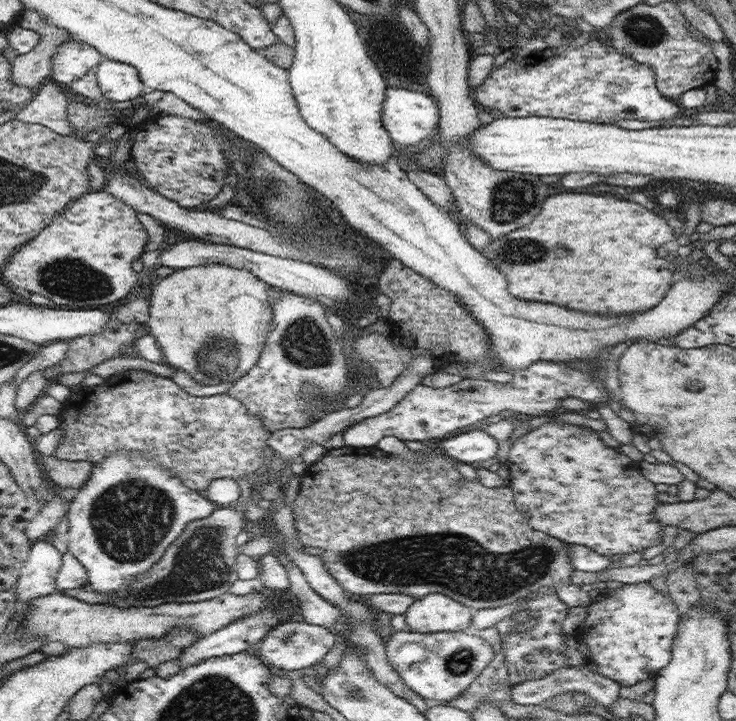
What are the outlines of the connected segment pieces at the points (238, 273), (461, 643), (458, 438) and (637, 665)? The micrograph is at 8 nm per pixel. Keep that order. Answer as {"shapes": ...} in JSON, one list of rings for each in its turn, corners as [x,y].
{"shapes":[[[[226,264],[175,269],[173,274],[156,284],[151,294],[148,333],[158,342],[166,363],[177,370],[188,372],[196,382],[216,386],[222,382],[237,381],[258,362],[272,330],[272,305],[268,302],[270,290],[266,282],[259,280],[249,270],[236,269]]],[[[396,631],[385,644],[386,658],[398,671],[402,680],[423,699],[450,702],[458,698],[490,661],[494,648],[482,636],[463,631],[421,633]]],[[[477,429],[444,438],[438,447],[444,456],[474,465],[501,452],[501,444],[494,436]]],[[[648,581],[624,584],[615,590],[600,601],[589,599],[586,606],[589,633],[586,634],[585,640],[590,648],[590,662],[596,664],[598,673],[618,682],[620,686],[634,686],[642,680],[654,679],[657,672],[670,662],[671,646],[678,632],[681,616],[671,597],[664,596],[663,592],[654,589]]]]}

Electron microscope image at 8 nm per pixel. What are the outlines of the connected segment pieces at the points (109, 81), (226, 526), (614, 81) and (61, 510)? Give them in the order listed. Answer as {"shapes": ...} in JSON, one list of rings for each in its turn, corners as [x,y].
{"shapes":[[[[103,58],[101,64],[96,68],[96,77],[102,96],[105,96],[106,101],[124,102],[124,100],[133,100],[138,97],[142,90],[147,90],[139,78],[139,73],[136,68],[130,64],[123,64],[110,58]]],[[[242,505],[218,506],[210,516],[188,522],[182,534],[167,547],[164,555],[148,571],[122,589],[106,593],[105,606],[140,608],[166,603],[194,603],[216,598],[230,590],[238,579],[235,569],[240,547],[236,540],[247,521]]],[[[570,36],[570,38],[562,38],[562,45],[559,47],[546,47],[544,50],[532,52],[531,54],[528,54],[528,56],[518,60],[508,59],[499,68],[492,71],[490,75],[484,76],[484,83],[482,83],[482,85],[480,85],[475,92],[475,100],[479,107],[484,108],[485,110],[497,108],[499,110],[498,114],[500,117],[545,116],[602,124],[615,124],[615,121],[617,120],[628,119],[648,120],[648,122],[658,122],[658,124],[663,122],[665,125],[670,124],[669,126],[672,126],[672,120],[674,120],[674,118],[678,118],[680,114],[684,115],[682,113],[684,108],[680,106],[678,101],[669,99],[658,90],[658,87],[656,86],[656,75],[654,75],[654,72],[649,67],[639,64],[639,62],[636,62],[630,57],[624,56],[613,46],[608,46],[608,48],[606,48],[602,42],[598,42],[598,40],[594,40],[594,38],[592,38],[588,44],[584,44],[582,46],[569,46],[569,42],[572,38],[574,38],[574,36]]],[[[56,496],[46,502],[38,515],[26,523],[26,536],[28,540],[35,543],[47,537],[54,528],[59,524],[62,517],[68,514],[68,504],[61,496]]]]}

